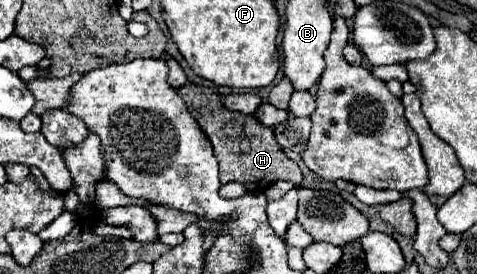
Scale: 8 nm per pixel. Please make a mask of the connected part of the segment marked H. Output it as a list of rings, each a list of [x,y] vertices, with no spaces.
[[[188,82],[184,88],[178,88],[178,94],[182,96],[190,114],[196,118],[202,132],[214,146],[214,156],[220,164],[220,182],[222,184],[240,182],[242,186],[246,186],[246,190],[250,194],[264,192],[276,180],[292,180],[296,186],[300,186],[302,172],[300,172],[298,164],[294,160],[290,160],[284,154],[284,150],[278,146],[272,128],[262,126],[252,116],[226,110],[220,102],[220,94],[216,94],[210,88]]]

